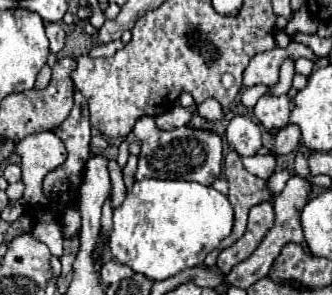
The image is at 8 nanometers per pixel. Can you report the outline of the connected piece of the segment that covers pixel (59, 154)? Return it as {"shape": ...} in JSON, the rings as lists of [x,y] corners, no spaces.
{"shape":[[[40,131],[18,141],[16,153],[20,155],[22,181],[25,185],[23,198],[28,205],[40,207],[46,203],[46,197],[42,191],[44,177],[50,171],[64,165],[68,151],[60,137],[48,131]]]}

